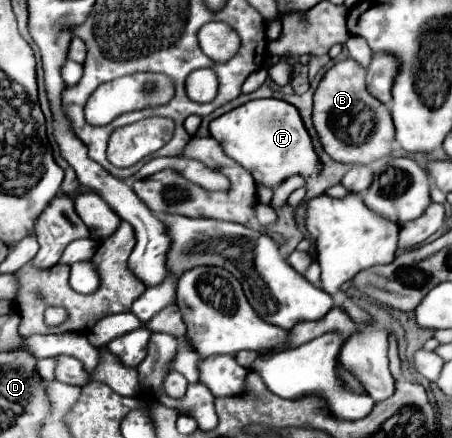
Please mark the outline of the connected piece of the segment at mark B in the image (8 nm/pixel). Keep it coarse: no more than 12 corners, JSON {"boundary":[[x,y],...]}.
{"boundary":[[339,61],[313,97],[313,125],[343,163],[383,159],[395,143],[389,109],[365,69]]}

